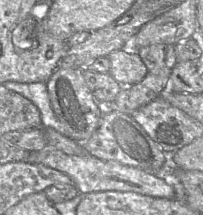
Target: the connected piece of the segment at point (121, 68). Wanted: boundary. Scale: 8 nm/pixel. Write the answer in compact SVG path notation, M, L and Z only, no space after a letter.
M135 48L116 50L108 55L109 74L124 87L139 83L147 75L148 69Z

